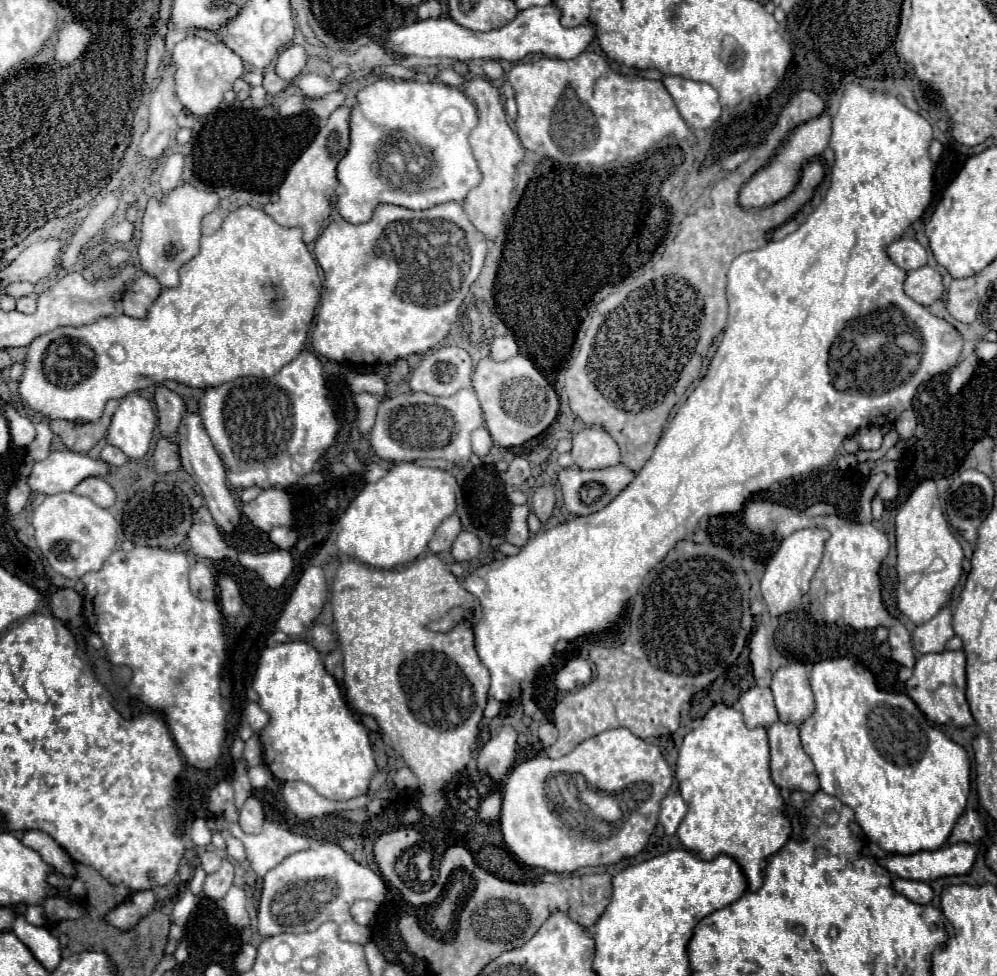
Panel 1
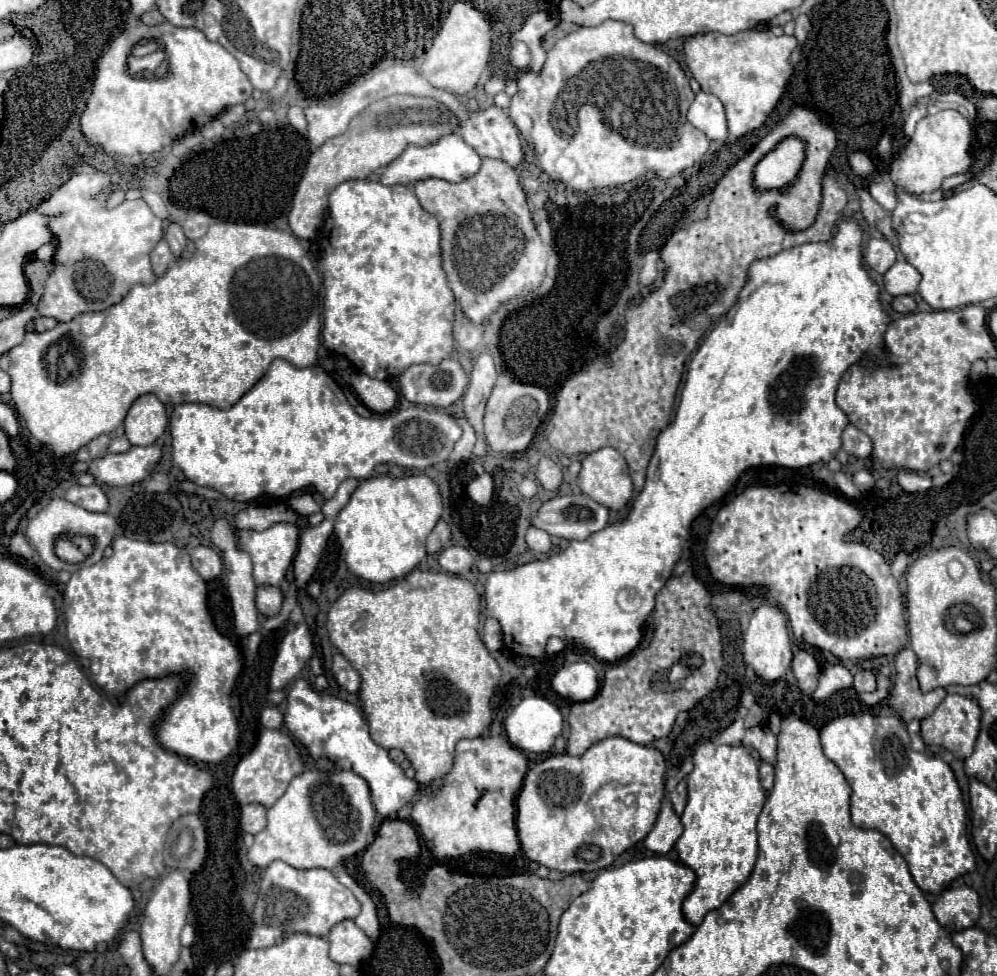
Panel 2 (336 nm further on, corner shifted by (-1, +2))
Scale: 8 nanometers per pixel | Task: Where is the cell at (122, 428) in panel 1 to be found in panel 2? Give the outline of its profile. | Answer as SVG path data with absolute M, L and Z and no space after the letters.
M141 395L125 417L125 435L131 445L151 445L167 427L165 405L155 395Z

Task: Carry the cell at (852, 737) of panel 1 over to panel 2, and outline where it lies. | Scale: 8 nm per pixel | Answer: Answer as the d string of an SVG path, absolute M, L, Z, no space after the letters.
M897 715L837 717L821 729L821 745L853 789L853 825L883 833L909 863L921 891L939 895L951 881L975 871L977 861L965 829L967 811L955 775L939 755L911 749L905 723Z

